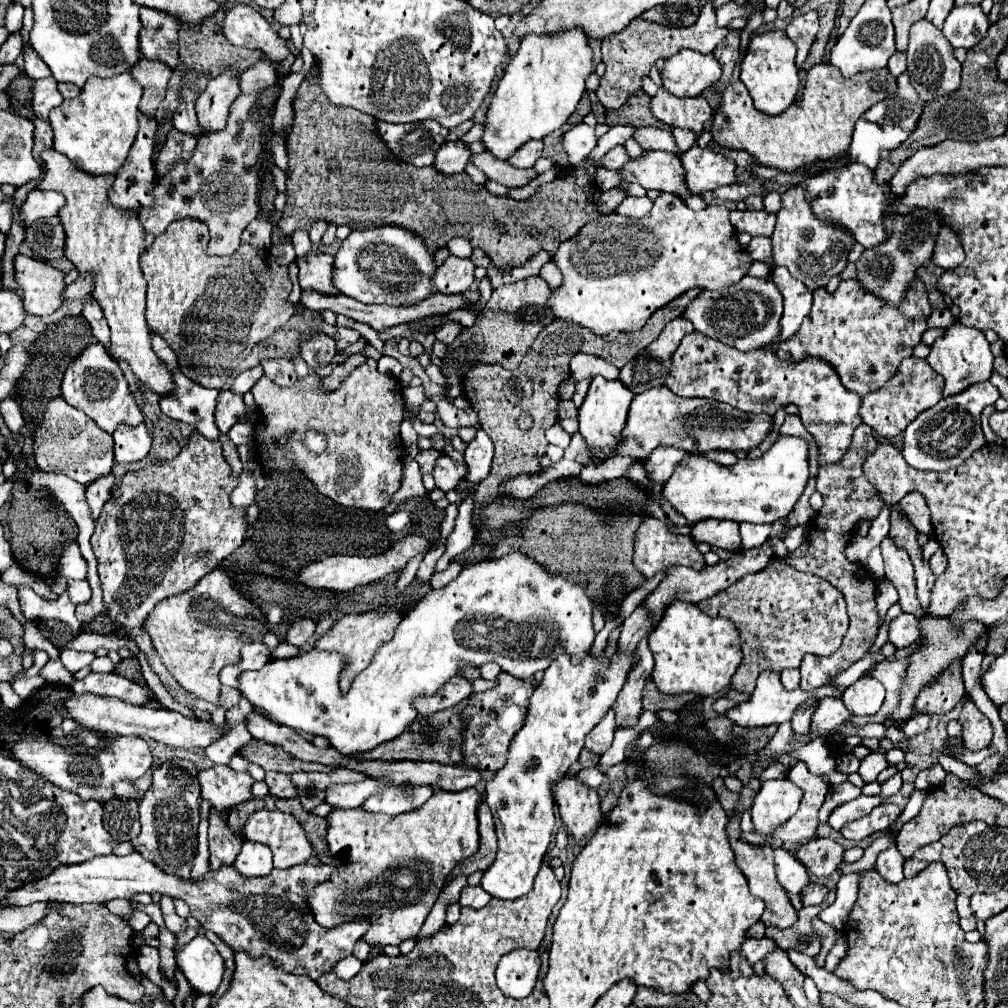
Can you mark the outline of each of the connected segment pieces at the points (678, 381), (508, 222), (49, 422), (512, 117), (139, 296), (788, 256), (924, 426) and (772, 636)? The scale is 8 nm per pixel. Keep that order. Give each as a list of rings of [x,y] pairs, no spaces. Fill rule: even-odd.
[[[701,332],[687,334],[671,356],[671,372],[665,386],[677,396],[701,396],[725,402],[743,412],[765,412],[773,416],[779,408],[795,404],[801,420],[819,446],[817,462],[835,464],[849,450],[853,432],[859,420],[859,396],[843,388],[835,368],[821,358],[805,358],[799,362],[783,362],[775,352],[751,350],[739,352]]]
[[[313,64],[309,76],[301,82],[293,98],[295,122],[287,138],[291,168],[287,204],[281,216],[281,228],[287,236],[295,228],[309,230],[319,220],[345,224],[351,230],[399,224],[423,236],[431,252],[445,246],[451,238],[461,236],[481,248],[499,268],[515,268],[523,266],[541,250],[553,256],[561,242],[573,238],[579,228],[599,218],[601,190],[595,186],[587,190],[577,188],[573,170],[539,186],[531,198],[517,202],[491,196],[467,172],[443,176],[433,166],[411,168],[409,164],[397,162],[383,142],[379,142],[375,118],[355,108],[331,104],[321,92],[317,64]],[[559,216],[565,216],[565,222],[557,222]]]
[[[55,398],[47,404],[43,422],[35,430],[35,460],[43,472],[61,472],[77,480],[83,486],[111,474],[113,458],[113,438],[103,432],[85,412],[69,406],[63,398]]]
[[[567,30],[559,36],[527,36],[523,38],[519,52],[511,58],[509,66],[505,68],[503,78],[491,98],[491,104],[485,114],[483,122],[483,136],[481,142],[487,152],[491,152],[497,160],[511,158],[525,142],[529,140],[543,140],[547,134],[559,130],[569,116],[575,112],[583,92],[585,92],[585,78],[593,70],[593,50],[589,48],[589,40],[583,30]]]
[[[53,148],[43,150],[41,160],[45,164],[45,176],[37,184],[37,190],[49,188],[61,192],[67,200],[65,206],[59,210],[59,218],[67,234],[65,256],[75,264],[79,272],[95,274],[93,296],[103,308],[103,314],[111,328],[111,356],[117,362],[125,360],[141,382],[145,382],[157,394],[165,396],[175,386],[171,384],[171,372],[167,370],[165,362],[159,360],[151,350],[149,328],[145,322],[147,284],[139,268],[139,258],[145,252],[145,232],[135,212],[115,208],[109,202],[107,192],[115,180],[113,174],[91,176],[87,172],[81,172],[67,156],[55,152]]]
[[[803,186],[789,188],[781,194],[781,210],[777,212],[777,226],[771,238],[775,264],[785,266],[789,274],[801,280],[811,292],[817,288],[825,288],[825,284],[833,276],[845,270],[849,250],[855,244],[855,238],[845,226],[837,226],[815,216],[811,204],[807,202],[807,190]]]
[[[987,380],[987,382],[973,384],[961,394],[943,398],[935,406],[921,412],[905,428],[905,438],[903,438],[903,448],[901,448],[905,462],[917,470],[937,470],[937,472],[963,464],[975,450],[987,444],[981,432],[979,418],[981,418],[983,408],[989,404],[995,404],[997,398],[999,398],[999,390]]]
[[[777,558],[777,560],[771,560],[771,564],[769,564],[763,572],[757,572],[755,576],[745,576],[743,580],[739,580],[739,584],[735,584],[735,588],[727,588],[727,592],[719,592],[719,596],[701,600],[697,606],[699,606],[705,614],[709,614],[709,616],[723,616],[723,618],[729,618],[729,620],[739,628],[739,632],[741,632],[741,648],[743,648],[743,664],[737,668],[731,686],[733,686],[735,690],[739,690],[739,692],[749,692],[749,694],[753,692],[755,680],[757,680],[757,676],[759,676],[763,670],[781,672],[781,670],[785,670],[785,668],[799,668],[803,656],[809,654],[809,652],[811,652],[811,654],[819,654],[819,656],[829,656],[831,652],[835,652],[835,650],[841,646],[841,640],[843,640],[843,636],[845,636],[845,632],[847,632],[847,608],[845,608],[843,594],[841,594],[835,586],[831,586],[825,578],[819,578],[819,576],[807,574],[807,572],[799,572],[799,570],[791,568],[789,564],[785,564],[785,562],[779,560],[779,558]]]

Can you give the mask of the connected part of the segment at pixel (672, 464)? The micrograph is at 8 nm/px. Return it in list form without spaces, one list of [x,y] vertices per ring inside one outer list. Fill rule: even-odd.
[[[655,448],[655,452],[651,452],[649,460],[647,460],[647,472],[651,476],[651,482],[655,484],[665,484],[673,470],[685,460],[687,452],[679,450],[679,448]]]

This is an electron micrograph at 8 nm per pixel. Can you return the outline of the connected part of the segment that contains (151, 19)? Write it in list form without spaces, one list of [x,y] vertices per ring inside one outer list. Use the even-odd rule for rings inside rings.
[[[141,8],[141,54],[149,60],[161,60],[167,66],[175,68],[179,60],[179,46],[177,46],[177,32],[179,22],[159,10]]]

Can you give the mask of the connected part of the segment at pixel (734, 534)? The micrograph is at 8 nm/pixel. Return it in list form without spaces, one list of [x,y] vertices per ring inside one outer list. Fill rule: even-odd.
[[[701,520],[691,528],[691,536],[695,542],[707,542],[729,552],[741,550],[739,524],[731,520]]]

